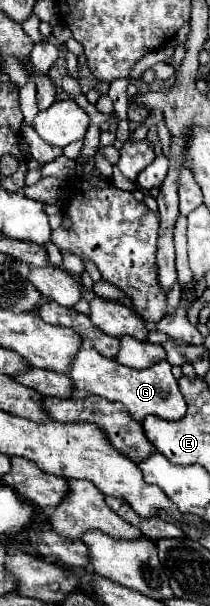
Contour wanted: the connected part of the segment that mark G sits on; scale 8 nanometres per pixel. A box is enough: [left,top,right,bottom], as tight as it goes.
[67,342,187,422]

